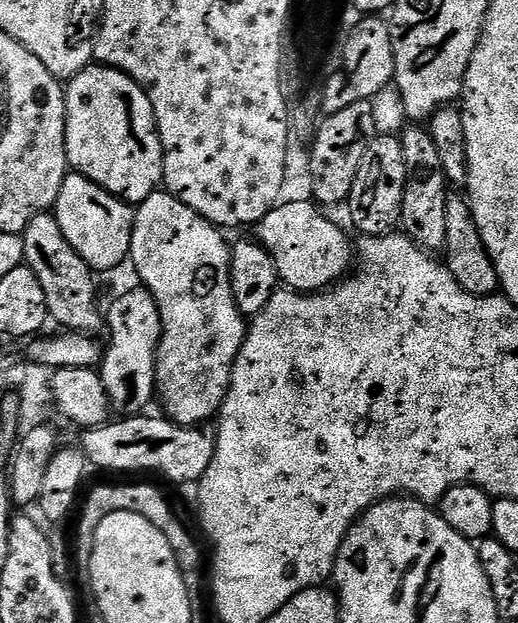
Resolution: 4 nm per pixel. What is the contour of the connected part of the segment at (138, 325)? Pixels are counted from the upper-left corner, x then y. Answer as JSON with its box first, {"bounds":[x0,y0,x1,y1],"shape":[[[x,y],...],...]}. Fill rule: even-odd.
{"bounds":[97,286,163,417],"shape":[[[142,286],[123,292],[105,308],[105,328],[111,331],[111,345],[106,345],[97,371],[105,382],[112,413],[120,417],[140,415],[156,399],[155,360],[159,356],[159,343],[163,337],[161,314],[153,294]]]}

